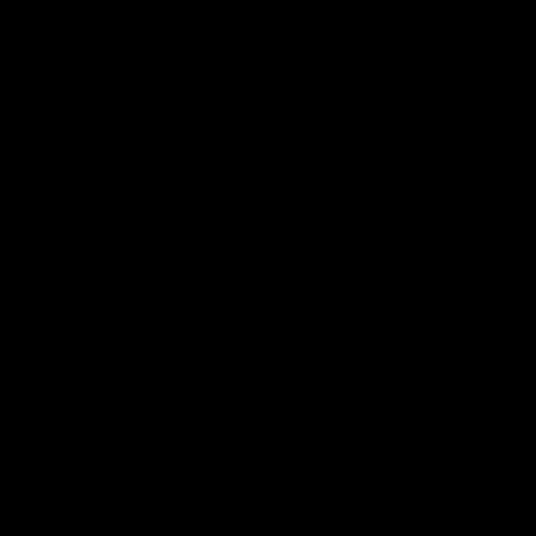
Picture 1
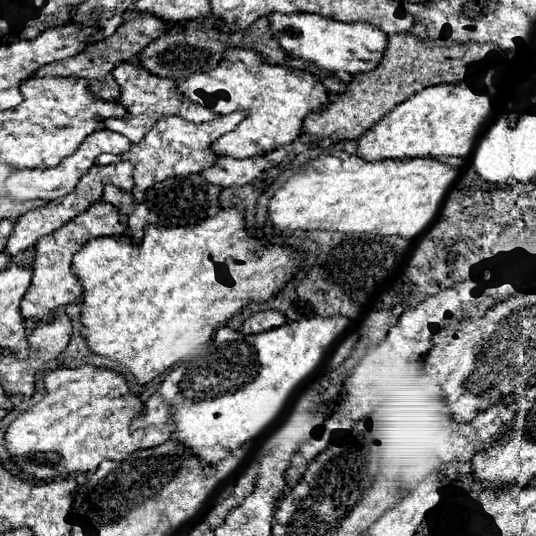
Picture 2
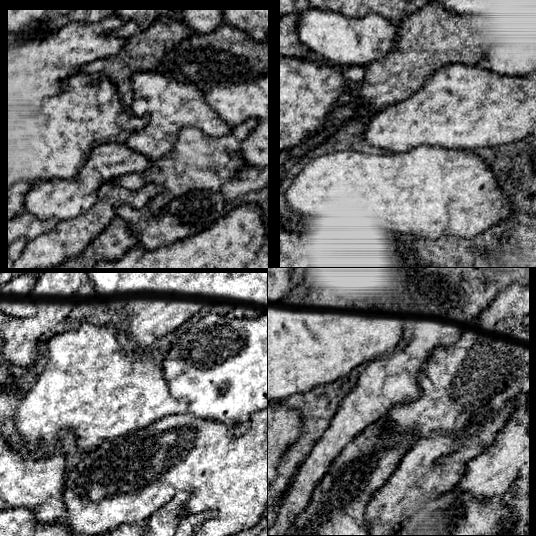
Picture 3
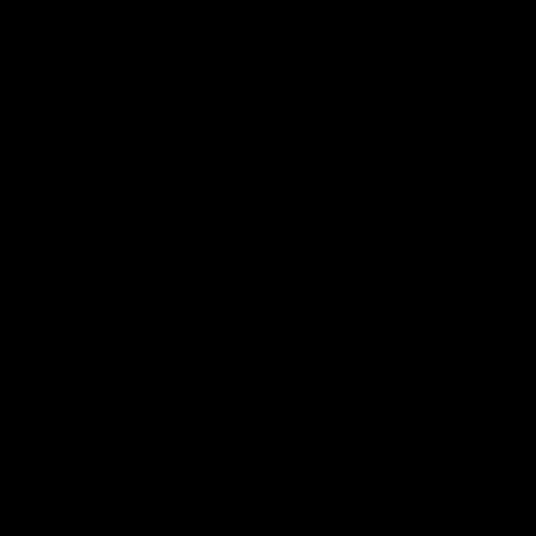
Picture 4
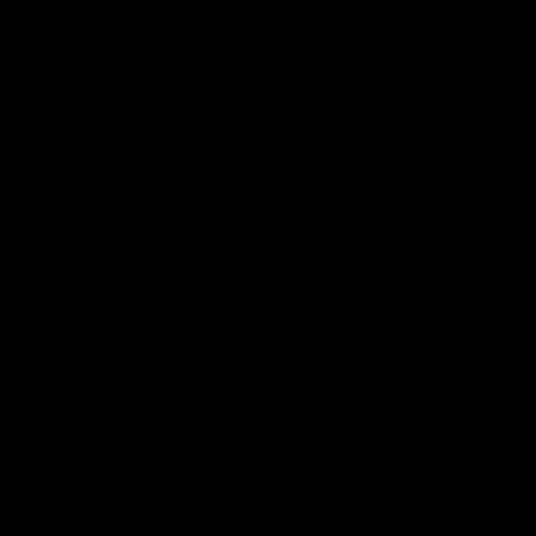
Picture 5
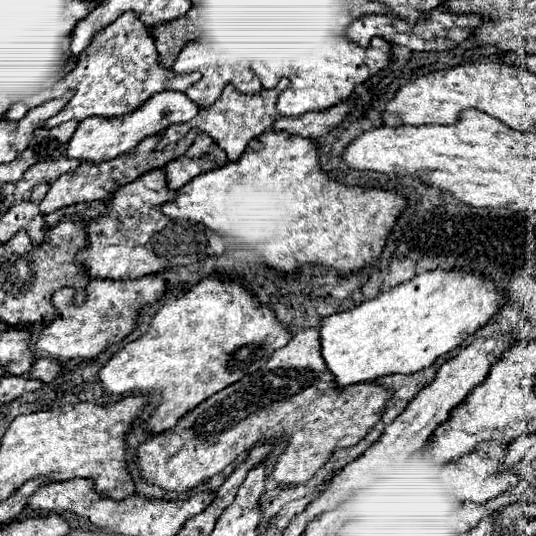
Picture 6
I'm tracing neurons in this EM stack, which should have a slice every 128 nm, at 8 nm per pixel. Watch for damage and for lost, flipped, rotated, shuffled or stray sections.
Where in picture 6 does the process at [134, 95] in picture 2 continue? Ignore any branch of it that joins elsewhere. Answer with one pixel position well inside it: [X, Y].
[212, 57]

